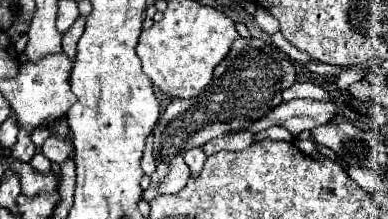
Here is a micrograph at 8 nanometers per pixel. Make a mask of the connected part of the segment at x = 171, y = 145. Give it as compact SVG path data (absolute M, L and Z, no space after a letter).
M237 38L223 62L213 70L213 82L199 98L171 100L153 130L153 154L157 170L143 198L151 202L159 194L179 192L189 180L189 168L183 160L185 152L197 148L217 136L231 134L249 126L263 114L281 104L281 90L295 82L295 68L289 58L273 44L261 38Z

